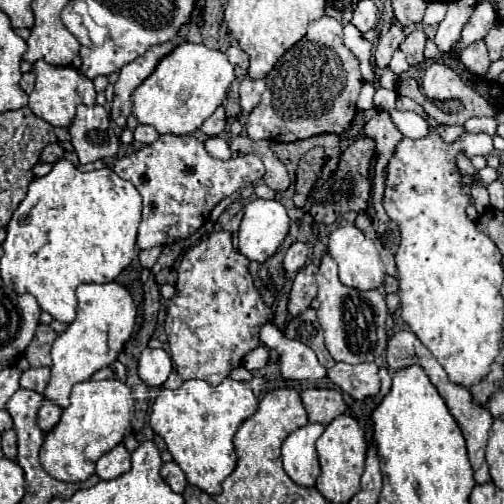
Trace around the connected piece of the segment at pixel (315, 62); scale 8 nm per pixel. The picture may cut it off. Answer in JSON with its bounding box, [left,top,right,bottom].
[246,17,362,141]

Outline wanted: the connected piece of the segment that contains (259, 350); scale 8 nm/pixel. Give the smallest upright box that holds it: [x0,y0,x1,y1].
[244,347,268,371]

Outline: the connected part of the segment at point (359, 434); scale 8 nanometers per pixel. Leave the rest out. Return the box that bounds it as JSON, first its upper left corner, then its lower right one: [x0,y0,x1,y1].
[316,415,366,503]

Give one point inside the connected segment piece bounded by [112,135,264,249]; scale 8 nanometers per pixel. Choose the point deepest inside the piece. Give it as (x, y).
(180, 182)

